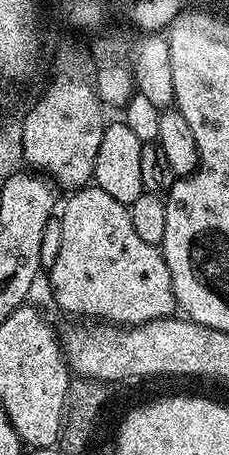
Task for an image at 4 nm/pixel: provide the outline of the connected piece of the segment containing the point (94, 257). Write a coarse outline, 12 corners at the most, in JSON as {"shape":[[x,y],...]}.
{"shape":[[72,191],[49,270],[56,306],[120,326],[177,305],[128,205]]}

